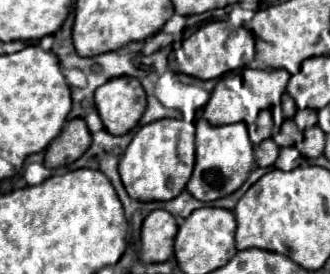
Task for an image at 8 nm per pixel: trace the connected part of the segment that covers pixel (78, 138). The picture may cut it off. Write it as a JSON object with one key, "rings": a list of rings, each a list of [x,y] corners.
{"rings":[[[73,118],[45,150],[45,166],[61,168],[75,162],[91,144],[91,132],[83,118]]]}

